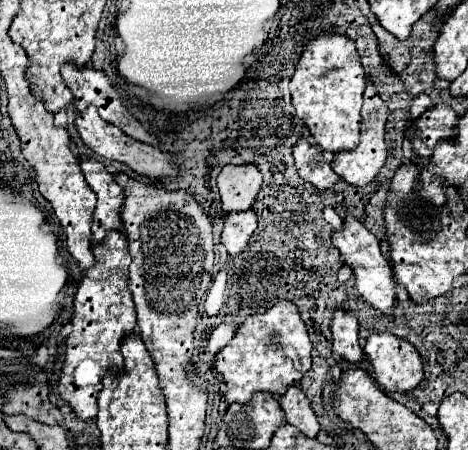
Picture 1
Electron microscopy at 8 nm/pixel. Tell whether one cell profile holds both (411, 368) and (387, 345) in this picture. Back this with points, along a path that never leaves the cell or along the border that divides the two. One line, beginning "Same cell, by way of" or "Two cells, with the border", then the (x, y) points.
Same cell, by way of (403, 367)

